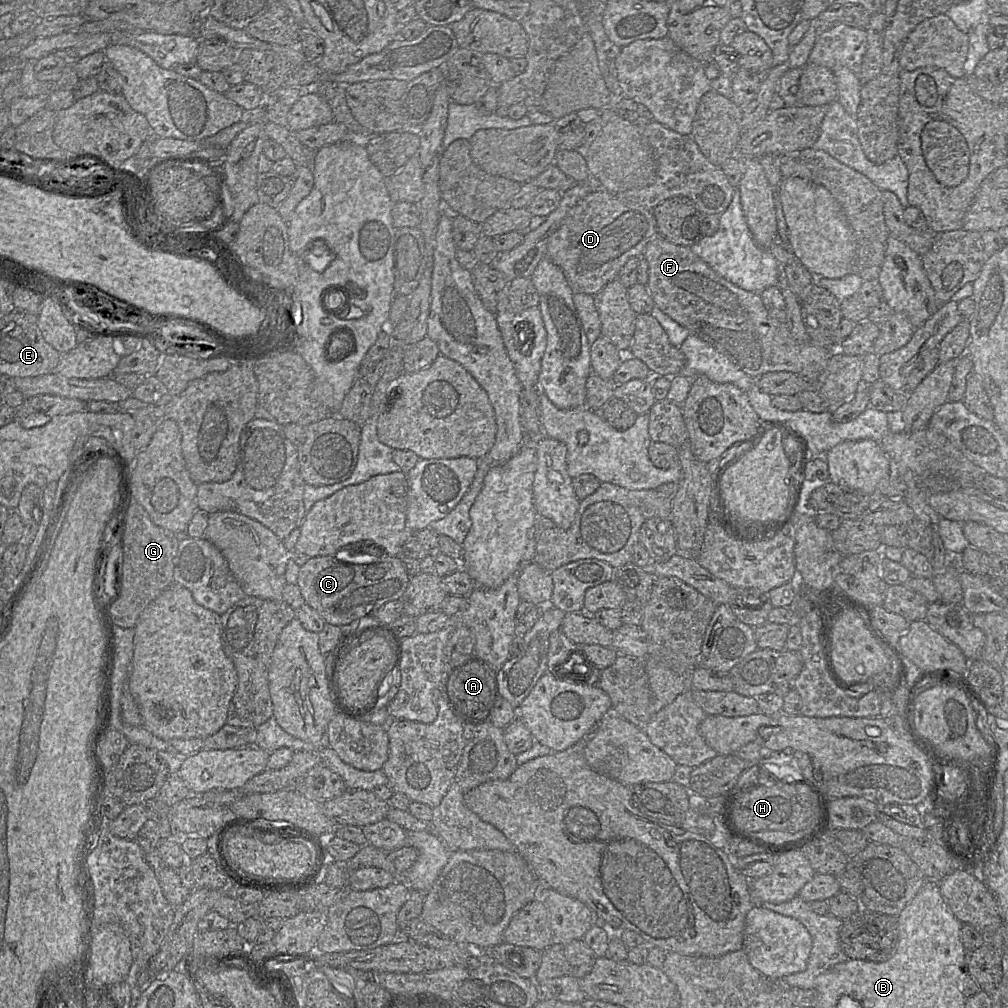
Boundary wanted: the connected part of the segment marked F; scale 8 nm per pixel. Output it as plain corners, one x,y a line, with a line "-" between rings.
653,237
642,256
648,262
646,284
655,305
674,321
711,345
751,378
766,372
787,371
816,386
826,367
830,350
796,341
786,322
772,318
760,294
743,290
717,274
688,246

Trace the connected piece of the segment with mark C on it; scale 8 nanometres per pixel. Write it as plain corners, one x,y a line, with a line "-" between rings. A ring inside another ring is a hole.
359,541
341,547
333,555
310,558
299,569
297,585
305,603
316,610
327,624
342,627
362,617
373,615
390,601
401,599
409,580
400,556
388,555
372,541

